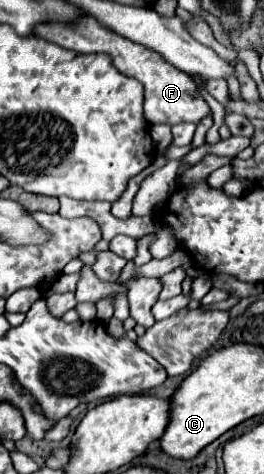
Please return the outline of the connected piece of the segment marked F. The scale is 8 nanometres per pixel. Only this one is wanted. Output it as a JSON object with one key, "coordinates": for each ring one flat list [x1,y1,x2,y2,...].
{"coordinates":[[91,17,85,19,77,19,77,23,69,23,69,27,65,27,65,23,39,23,37,31,33,31,33,35,43,37,51,43,57,43,65,49,77,51,77,53,107,53,113,59,113,65,129,77,135,77,137,81,143,83,145,87,145,117,149,123,169,123,169,125,177,125,185,121,191,123,199,123,205,115,211,113,209,105,205,103,205,99,201,97,197,85,193,83,193,79,183,73,177,71,177,67,165,63,165,59,161,59,155,51,137,45,117,33,113,33,111,29,105,29,101,23,97,23]]}

